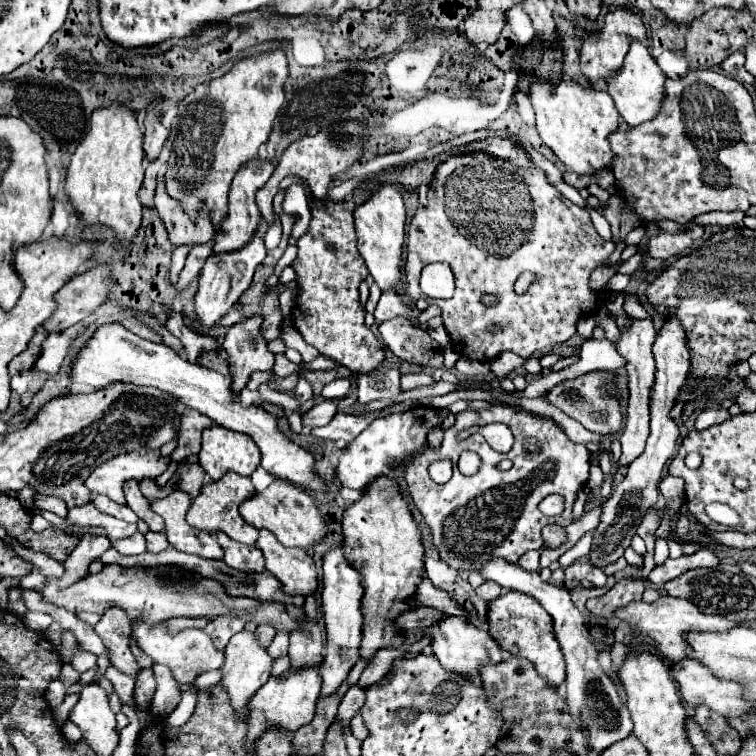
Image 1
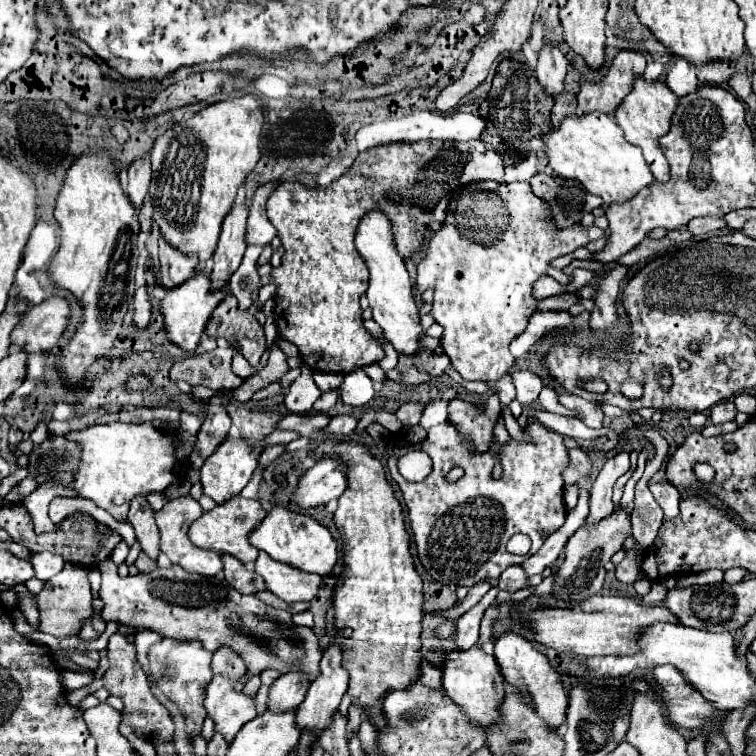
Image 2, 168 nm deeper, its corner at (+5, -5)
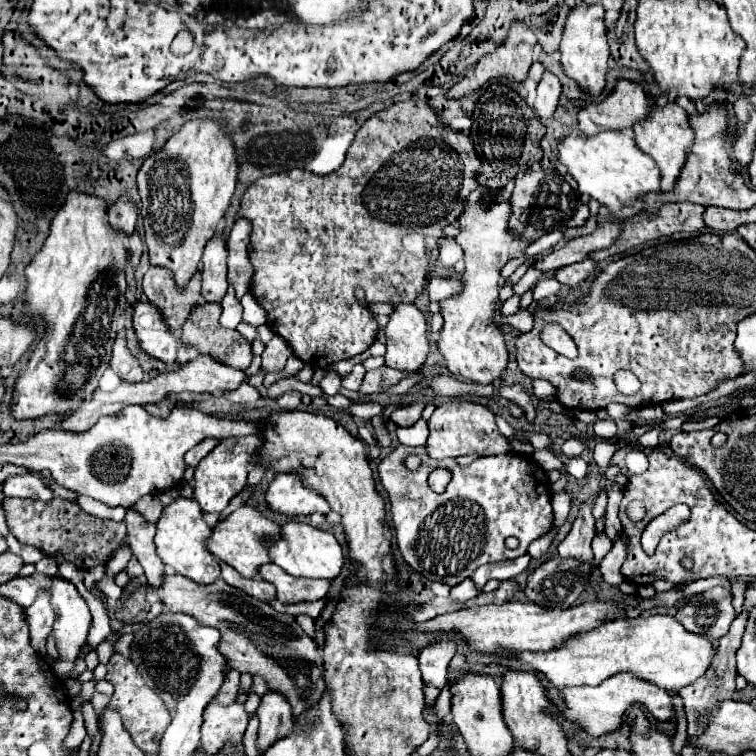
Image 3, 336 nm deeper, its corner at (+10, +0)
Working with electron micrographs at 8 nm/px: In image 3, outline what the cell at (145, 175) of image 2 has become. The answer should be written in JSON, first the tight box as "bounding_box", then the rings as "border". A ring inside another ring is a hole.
{"bounding_box":[107,198,137,236],"border":[[[121,198],[115,206],[111,206],[107,210],[107,216],[109,216],[109,224],[113,230],[121,230],[125,236],[135,232],[137,210],[129,198]]]}

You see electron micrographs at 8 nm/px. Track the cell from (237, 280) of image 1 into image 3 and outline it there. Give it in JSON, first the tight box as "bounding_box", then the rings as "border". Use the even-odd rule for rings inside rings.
{"bounding_box":[133,302,179,364],"border":[[[137,302],[133,310],[133,328],[139,340],[139,348],[163,364],[173,364],[179,348],[179,338],[169,334],[169,328],[161,322],[159,310],[149,302]]]}

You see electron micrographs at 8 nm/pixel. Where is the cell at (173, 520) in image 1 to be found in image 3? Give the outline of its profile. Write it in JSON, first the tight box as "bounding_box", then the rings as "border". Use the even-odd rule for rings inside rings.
{"bounding_box":[155,498,221,584],"border":[[[177,498],[165,508],[163,516],[157,522],[157,536],[155,536],[157,556],[163,560],[163,564],[171,566],[177,574],[191,578],[197,584],[211,584],[221,576],[221,568],[205,546],[209,536],[211,536],[211,528],[203,522],[203,512],[199,504],[189,498]]]}

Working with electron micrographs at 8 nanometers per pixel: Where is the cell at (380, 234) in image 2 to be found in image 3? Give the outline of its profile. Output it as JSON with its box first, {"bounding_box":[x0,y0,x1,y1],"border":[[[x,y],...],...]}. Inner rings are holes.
{"bounding_box":[385,304,429,372],"border":[[[395,304],[395,312],[389,316],[389,324],[385,328],[385,366],[401,370],[401,372],[417,372],[429,354],[429,342],[427,342],[427,320],[425,316],[415,308],[415,304]]]}

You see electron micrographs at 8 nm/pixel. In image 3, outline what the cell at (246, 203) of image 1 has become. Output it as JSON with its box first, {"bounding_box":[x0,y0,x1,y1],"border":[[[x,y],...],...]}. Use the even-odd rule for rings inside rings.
{"bounding_box":[201,236,227,302],"border":[[[223,236],[213,238],[203,252],[201,258],[201,278],[203,288],[201,296],[207,302],[221,302],[227,292],[227,278],[225,278],[225,240]]]}

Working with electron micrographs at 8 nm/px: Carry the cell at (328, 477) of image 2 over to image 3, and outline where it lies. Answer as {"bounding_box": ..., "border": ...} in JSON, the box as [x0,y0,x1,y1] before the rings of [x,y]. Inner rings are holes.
{"bounding_box":[265,474,331,518],"border":[[[277,474],[265,492],[265,502],[269,510],[287,518],[331,512],[329,504],[319,494],[301,486],[301,478],[297,478],[297,474]]]}

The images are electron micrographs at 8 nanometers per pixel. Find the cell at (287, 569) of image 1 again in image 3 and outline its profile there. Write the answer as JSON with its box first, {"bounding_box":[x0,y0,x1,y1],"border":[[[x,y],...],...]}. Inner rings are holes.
{"bounding_box":[259,562,331,604],"border":[[[273,562],[261,566],[259,576],[277,588],[277,600],[281,600],[283,604],[321,600],[327,596],[331,586],[331,582],[325,580],[305,580],[305,578],[295,578],[291,574],[285,574],[285,570],[281,570]]]}

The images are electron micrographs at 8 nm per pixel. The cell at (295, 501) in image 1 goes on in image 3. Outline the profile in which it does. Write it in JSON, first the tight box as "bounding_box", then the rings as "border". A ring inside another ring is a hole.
{"bounding_box":[269,522,345,580],"border":[[[287,522],[285,526],[281,526],[281,532],[283,536],[281,540],[271,544],[269,556],[271,556],[271,562],[281,566],[287,574],[301,576],[301,578],[325,578],[325,580],[335,580],[341,574],[345,556],[343,556],[341,544],[335,540],[333,534],[301,522]]]}

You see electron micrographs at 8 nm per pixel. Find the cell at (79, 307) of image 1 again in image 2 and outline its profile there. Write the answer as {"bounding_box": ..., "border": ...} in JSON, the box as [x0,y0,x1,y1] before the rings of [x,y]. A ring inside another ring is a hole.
{"bounding_box":[12,295,70,353],"border":[[[54,295],[30,309],[12,331],[12,343],[24,347],[28,353],[50,351],[70,323],[70,303]]]}

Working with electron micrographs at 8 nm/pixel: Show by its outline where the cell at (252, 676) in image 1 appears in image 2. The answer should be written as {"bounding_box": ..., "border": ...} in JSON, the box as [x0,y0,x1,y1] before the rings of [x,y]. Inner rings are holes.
{"bounding_box":[204,675,258,741],"border":[[[214,675],[212,683],[206,689],[204,707],[206,713],[210,713],[214,719],[216,731],[220,731],[226,741],[232,741],[236,731],[254,719],[254,715],[258,715],[254,697],[236,691],[234,681],[226,675]]]}

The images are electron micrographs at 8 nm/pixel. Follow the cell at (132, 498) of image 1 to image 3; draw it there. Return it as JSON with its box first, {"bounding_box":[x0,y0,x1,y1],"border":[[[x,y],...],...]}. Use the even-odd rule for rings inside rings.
{"bounding_box":[125,508,163,588],"border":[[[129,508],[125,516],[127,524],[127,544],[133,552],[133,556],[139,560],[139,564],[145,568],[145,578],[149,588],[159,588],[163,584],[163,562],[155,554],[155,524],[145,522],[145,518]]]}

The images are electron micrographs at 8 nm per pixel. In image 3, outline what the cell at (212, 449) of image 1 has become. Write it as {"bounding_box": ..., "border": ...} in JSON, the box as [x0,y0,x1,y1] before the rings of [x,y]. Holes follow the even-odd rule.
{"bounding_box":[195,438,261,512],"border":[[[227,438],[221,440],[195,468],[195,500],[203,512],[221,512],[233,496],[237,496],[247,482],[247,466],[253,462],[255,450],[261,448],[261,438]]]}

